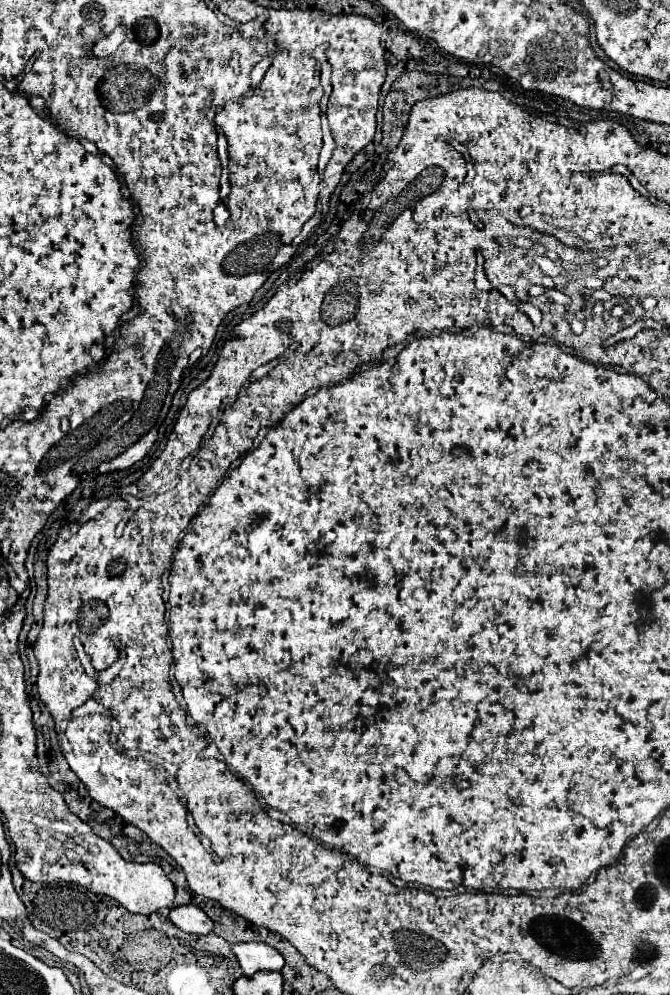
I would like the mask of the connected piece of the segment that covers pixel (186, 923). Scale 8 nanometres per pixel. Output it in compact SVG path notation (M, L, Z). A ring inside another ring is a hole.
M194 904L172 908L170 910L170 920L182 932L192 932L192 934L210 934L212 928L214 928L214 922Z

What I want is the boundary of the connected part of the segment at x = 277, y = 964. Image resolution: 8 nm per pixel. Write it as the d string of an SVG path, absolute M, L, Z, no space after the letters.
M262 942L232 944L232 950L246 978L252 978L256 972L262 972L262 970L280 972L284 968L284 958L280 956L280 952Z

